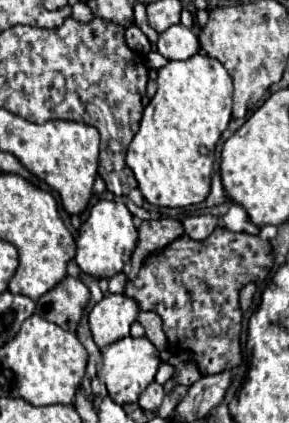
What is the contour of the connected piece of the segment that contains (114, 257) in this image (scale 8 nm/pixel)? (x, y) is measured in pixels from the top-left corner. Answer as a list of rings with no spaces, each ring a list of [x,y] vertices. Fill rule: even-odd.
[[[99,200],[91,210],[89,218],[83,222],[77,240],[75,262],[81,272],[93,278],[113,278],[123,270],[123,266],[131,260],[131,254],[137,246],[137,228],[133,224],[133,216],[121,202]]]

